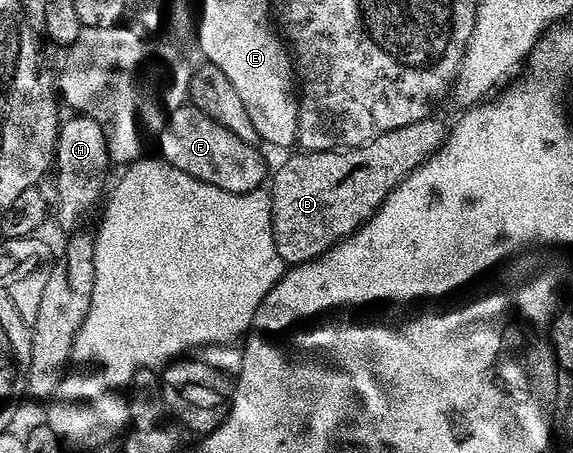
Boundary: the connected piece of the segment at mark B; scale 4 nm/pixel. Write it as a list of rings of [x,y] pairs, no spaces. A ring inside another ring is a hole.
[[[438,117],[421,119],[412,125],[380,133],[380,137],[359,147],[348,147],[341,151],[299,150],[298,155],[284,160],[275,171],[273,168],[268,183],[272,205],[272,241],[276,241],[276,253],[280,253],[283,264],[307,263],[364,225],[364,221],[372,218],[388,193],[392,193],[392,189],[404,177],[408,177],[412,169],[419,167],[427,157],[440,149],[447,130],[447,124],[442,124]]]

